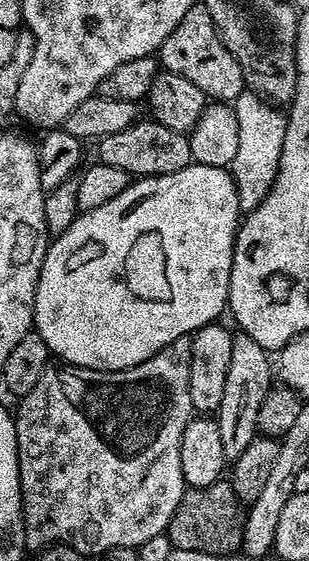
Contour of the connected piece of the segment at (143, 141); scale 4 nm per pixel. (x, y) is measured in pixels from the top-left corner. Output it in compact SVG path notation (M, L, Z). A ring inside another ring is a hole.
M151 118L137 119L126 130L118 130L118 134L103 136L95 145L99 163L115 166L117 170L126 170L129 177L143 178L174 174L188 164L193 163L190 140L183 132L170 130L170 126L162 126Z

